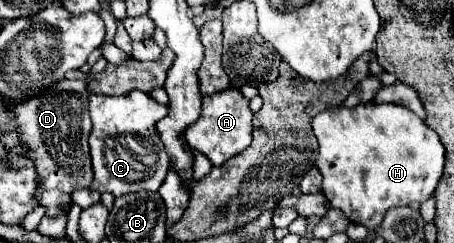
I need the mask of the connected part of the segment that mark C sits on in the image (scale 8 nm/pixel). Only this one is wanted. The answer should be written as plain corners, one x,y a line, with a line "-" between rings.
131,90
123,96
93,94
89,100
89,114
93,122
89,146
95,172
91,188
99,192
111,192
115,196
123,196
127,192
137,190
157,192
169,172
167,152
163,148
163,142
157,140
155,130
155,124
163,116
167,116
167,104
159,104
149,94
139,90

